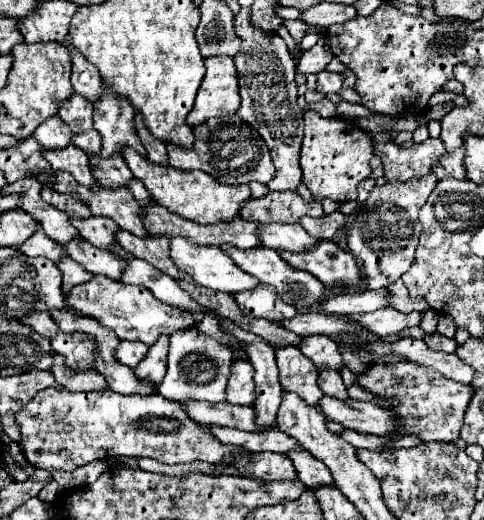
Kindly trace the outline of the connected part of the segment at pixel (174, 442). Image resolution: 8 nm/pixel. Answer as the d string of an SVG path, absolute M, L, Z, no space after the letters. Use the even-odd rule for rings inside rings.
M47 388L35 394L35 398L17 412L17 426L21 430L21 448L29 464L41 470L65 470L71 472L79 466L85 466L93 460L103 460L107 456L135 456L135 458L153 458L163 464L183 464L193 460L205 460L219 464L225 456L241 454L243 448L219 444L213 436L207 436L207 430L191 420L179 402L167 400L161 394L117 394L109 388L97 392L69 392L65 388Z

